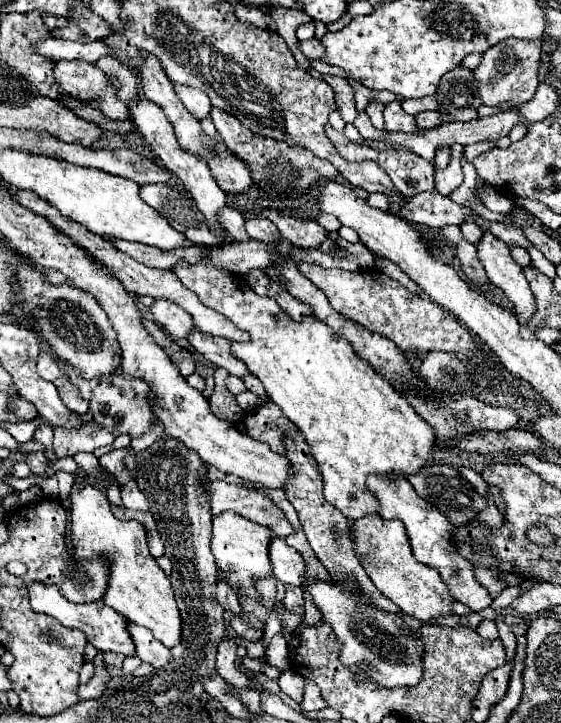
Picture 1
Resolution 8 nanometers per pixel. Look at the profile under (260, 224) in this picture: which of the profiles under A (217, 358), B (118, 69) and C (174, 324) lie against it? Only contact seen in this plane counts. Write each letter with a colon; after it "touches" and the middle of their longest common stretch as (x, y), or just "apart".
A: apart
B: apart
C: apart

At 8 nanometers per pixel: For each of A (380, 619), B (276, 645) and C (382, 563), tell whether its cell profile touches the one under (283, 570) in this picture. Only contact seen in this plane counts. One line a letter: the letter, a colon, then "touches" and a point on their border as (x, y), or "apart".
A: touches (301, 578)
B: apart
C: apart

